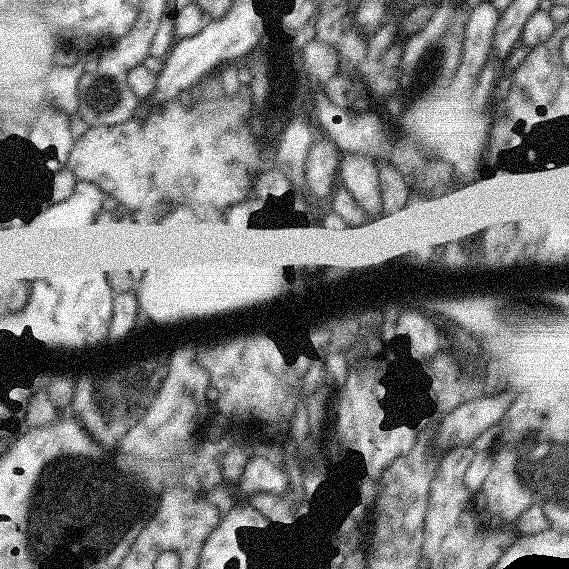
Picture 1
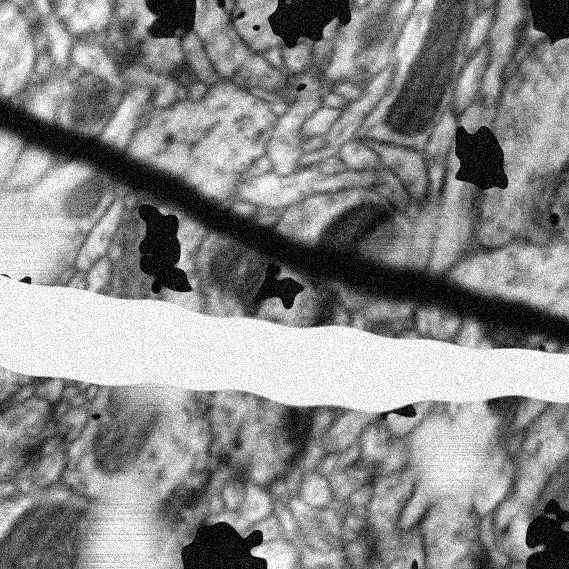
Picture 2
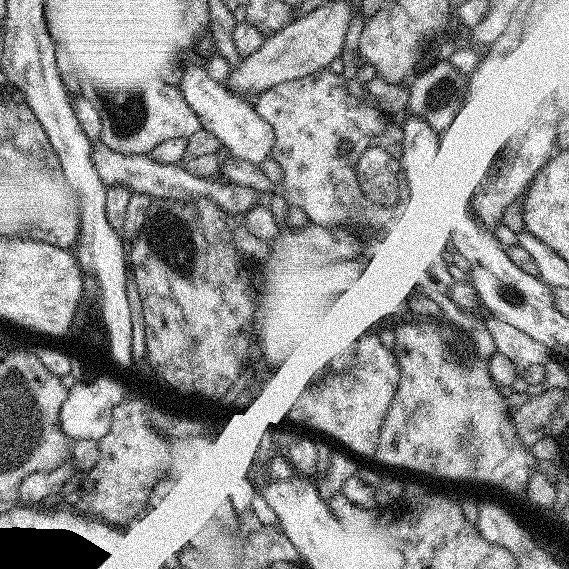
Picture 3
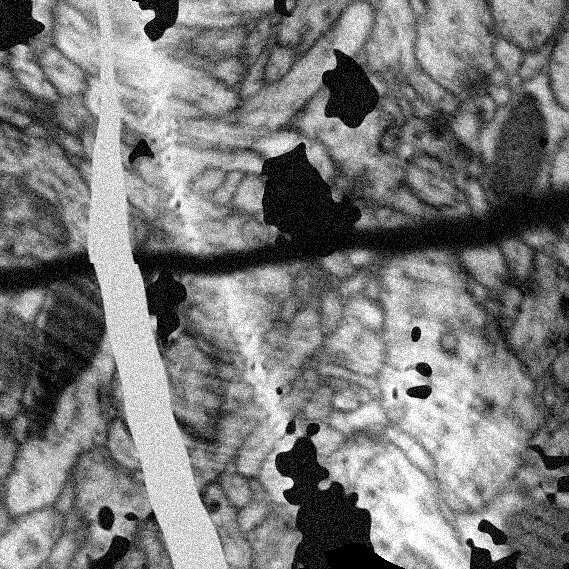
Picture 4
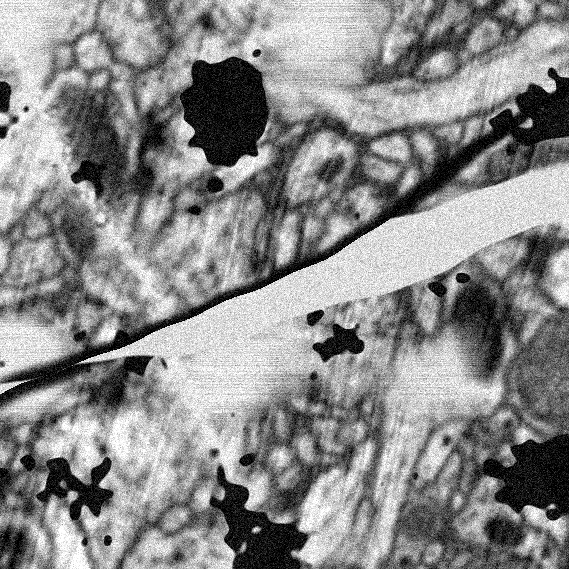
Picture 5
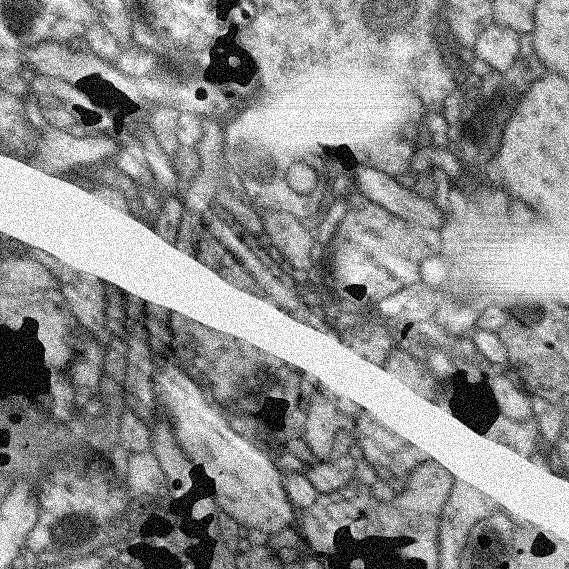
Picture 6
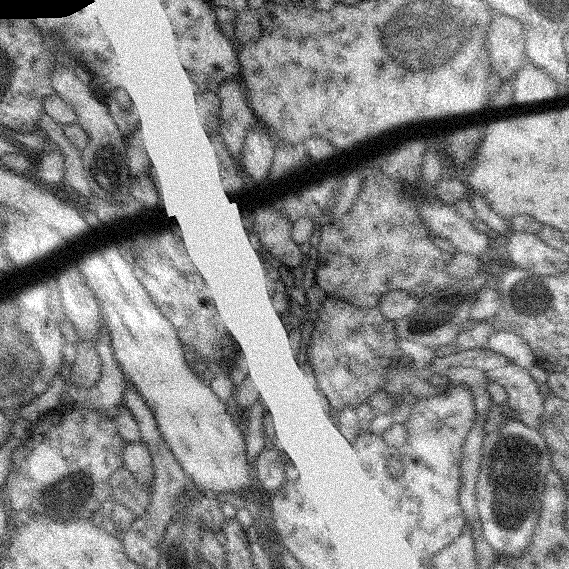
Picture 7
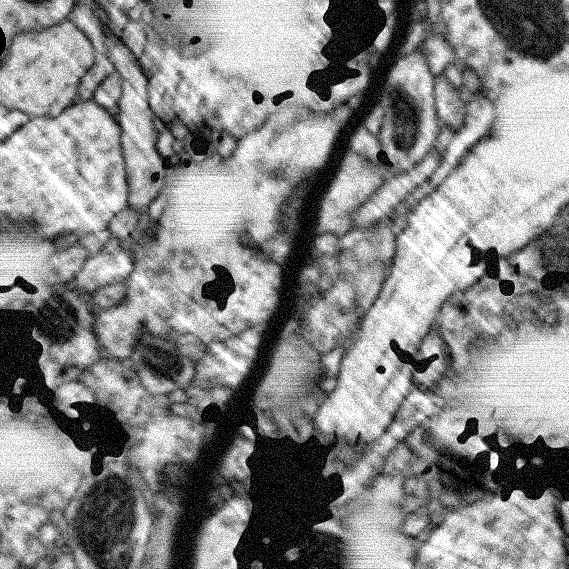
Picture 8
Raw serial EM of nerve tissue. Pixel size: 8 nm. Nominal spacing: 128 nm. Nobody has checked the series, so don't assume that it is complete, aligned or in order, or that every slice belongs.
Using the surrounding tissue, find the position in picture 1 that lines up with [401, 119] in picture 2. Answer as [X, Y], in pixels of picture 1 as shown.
[405, 109]

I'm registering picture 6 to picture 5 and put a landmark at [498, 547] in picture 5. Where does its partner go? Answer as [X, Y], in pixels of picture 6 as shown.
[68, 546]

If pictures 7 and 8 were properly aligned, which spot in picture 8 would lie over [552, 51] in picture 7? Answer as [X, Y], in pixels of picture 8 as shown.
[99, 57]

